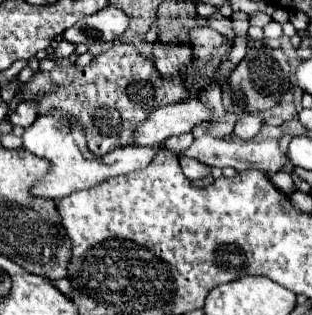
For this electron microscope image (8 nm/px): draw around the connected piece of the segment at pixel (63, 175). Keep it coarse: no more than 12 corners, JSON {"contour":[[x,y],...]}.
{"contour":[[62,109],[38,115],[24,147],[50,161],[32,189],[58,201],[144,169],[154,147],[88,149]]}

